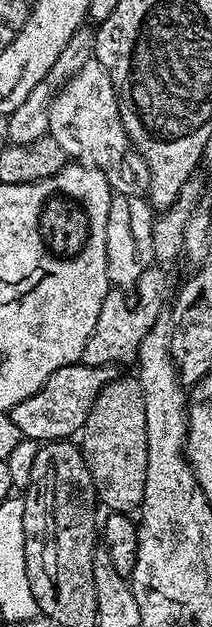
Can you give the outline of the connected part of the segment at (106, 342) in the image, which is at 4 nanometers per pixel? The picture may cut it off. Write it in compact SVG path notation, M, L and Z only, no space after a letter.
M153 265L137 281L134 294L136 300L131 303L124 299L125 292L120 289L109 290L102 301L102 309L98 313L98 325L94 325L94 333L90 333L90 341L86 341L86 349L82 362L87 367L110 367L120 363L132 363L142 345L142 337L150 333L154 321L165 314L164 302L173 294L172 283L168 280L167 270Z

